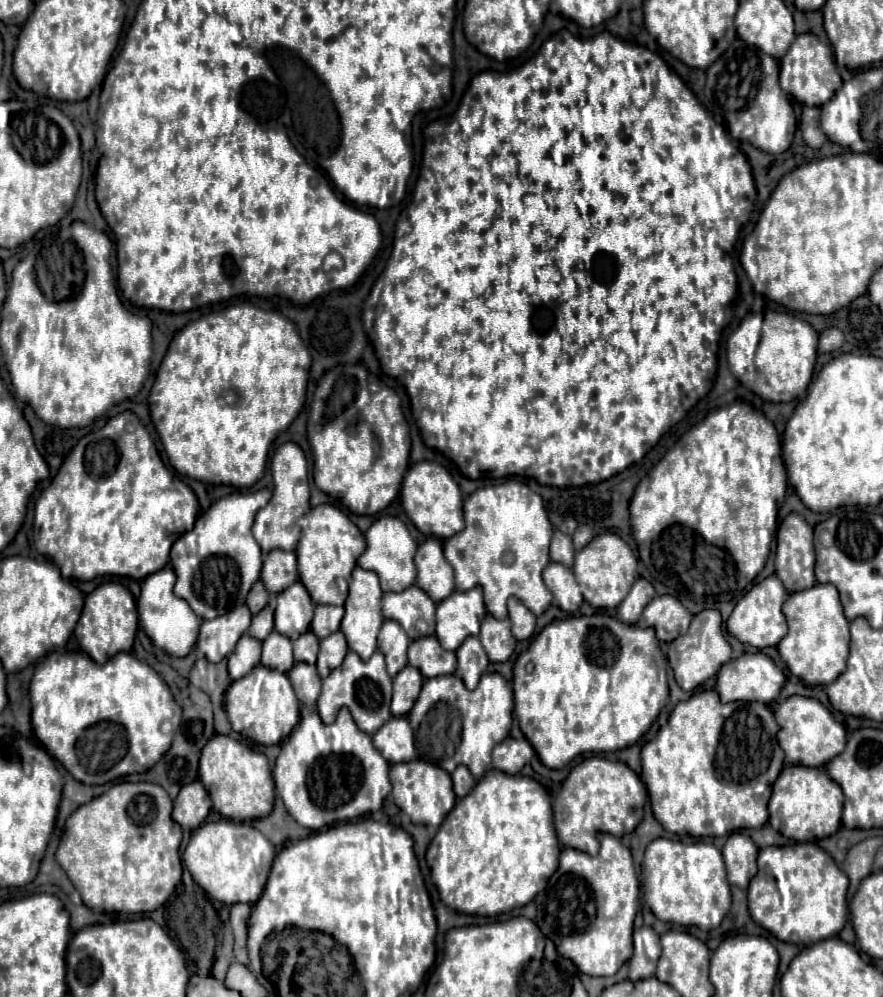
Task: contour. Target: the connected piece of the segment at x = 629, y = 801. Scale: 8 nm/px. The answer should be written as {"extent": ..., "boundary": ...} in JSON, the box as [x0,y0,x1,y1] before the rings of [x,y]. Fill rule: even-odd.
{"extent":[553,757,647,855],"boundary":[[[587,757],[571,769],[553,801],[557,837],[565,847],[595,855],[599,853],[597,833],[603,831],[615,837],[631,833],[643,819],[645,799],[647,789],[643,781],[625,763],[609,761],[605,757]]]}

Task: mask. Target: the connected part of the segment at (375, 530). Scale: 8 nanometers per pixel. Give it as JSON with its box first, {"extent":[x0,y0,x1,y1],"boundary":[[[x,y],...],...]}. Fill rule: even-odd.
{"extent":[357,517,417,589],"boundary":[[[381,517],[377,519],[369,531],[365,533],[367,539],[367,549],[365,553],[359,557],[357,565],[369,571],[375,571],[379,575],[379,583],[381,589],[407,589],[407,585],[415,583],[415,565],[413,565],[413,557],[415,557],[415,549],[417,543],[411,537],[409,529],[405,527],[405,523],[397,517]]]}

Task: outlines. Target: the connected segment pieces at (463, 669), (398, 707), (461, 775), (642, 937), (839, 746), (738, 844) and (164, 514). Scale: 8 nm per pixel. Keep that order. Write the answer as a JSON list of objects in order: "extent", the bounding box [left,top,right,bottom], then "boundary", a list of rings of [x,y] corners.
[{"extent":[455,637,489,689],"boundary":[[[467,637],[467,641],[463,641],[463,645],[455,653],[459,659],[455,673],[463,679],[467,689],[475,689],[475,685],[479,683],[479,677],[489,665],[483,645],[479,645],[477,637]]]},{"extent":[391,665,423,717],"boundary":[[[407,665],[393,677],[393,703],[391,713],[395,717],[407,715],[411,711],[411,705],[415,703],[415,697],[419,697],[419,689],[423,683],[423,675],[419,669]]]},{"extent":[451,765,475,799],"boundary":[[[459,765],[453,773],[451,773],[451,779],[453,779],[453,785],[455,785],[455,795],[461,799],[465,797],[473,785],[475,785],[475,777],[469,773],[469,769],[465,765]]]},{"extent":[629,927,659,981],"boundary":[[[651,927],[635,929],[633,933],[633,955],[629,959],[629,979],[639,981],[655,973],[659,959],[659,936]]]},{"extent":[775,695,845,767],"boundary":[[[793,695],[775,709],[779,725],[779,747],[785,751],[785,765],[823,767],[845,749],[845,727],[831,715],[831,711],[817,699]]]},{"extent":[723,833,757,889],"boundary":[[[733,833],[725,847],[723,847],[723,859],[727,869],[727,881],[731,885],[737,885],[741,889],[747,889],[751,877],[757,873],[757,845],[751,841],[751,837]]]},{"extent":[34,411,200,581],"boundary":[[[125,411],[109,419],[105,427],[79,439],[51,485],[39,497],[34,515],[35,547],[41,555],[53,559],[65,579],[93,581],[103,575],[145,579],[169,563],[171,545],[191,528],[189,521],[194,526],[200,511],[191,487],[161,461],[149,431],[131,411]]]}]

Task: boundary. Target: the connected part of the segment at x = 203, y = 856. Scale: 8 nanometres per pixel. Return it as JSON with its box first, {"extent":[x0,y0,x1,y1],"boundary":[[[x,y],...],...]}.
{"extent":[183,819,275,905],"boundary":[[[229,819],[205,823],[193,831],[189,845],[183,851],[184,866],[191,871],[195,883],[199,883],[211,899],[221,903],[249,903],[253,905],[267,883],[269,869],[275,857],[275,847],[255,827],[235,823]]]}

